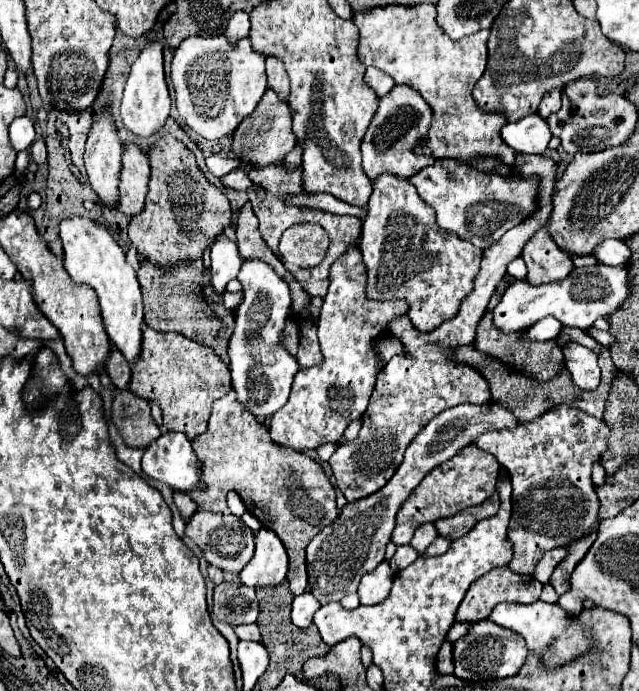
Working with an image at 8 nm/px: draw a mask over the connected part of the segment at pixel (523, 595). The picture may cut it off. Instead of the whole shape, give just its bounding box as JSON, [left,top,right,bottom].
[456,567,542,623]

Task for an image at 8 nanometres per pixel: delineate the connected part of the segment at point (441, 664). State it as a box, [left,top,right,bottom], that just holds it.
[436,641,454,675]

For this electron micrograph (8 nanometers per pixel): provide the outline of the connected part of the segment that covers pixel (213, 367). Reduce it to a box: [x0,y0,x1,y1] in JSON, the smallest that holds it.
[128,325,230,441]

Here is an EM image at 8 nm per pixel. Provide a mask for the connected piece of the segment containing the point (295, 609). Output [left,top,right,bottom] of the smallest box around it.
[292,591,320,627]

